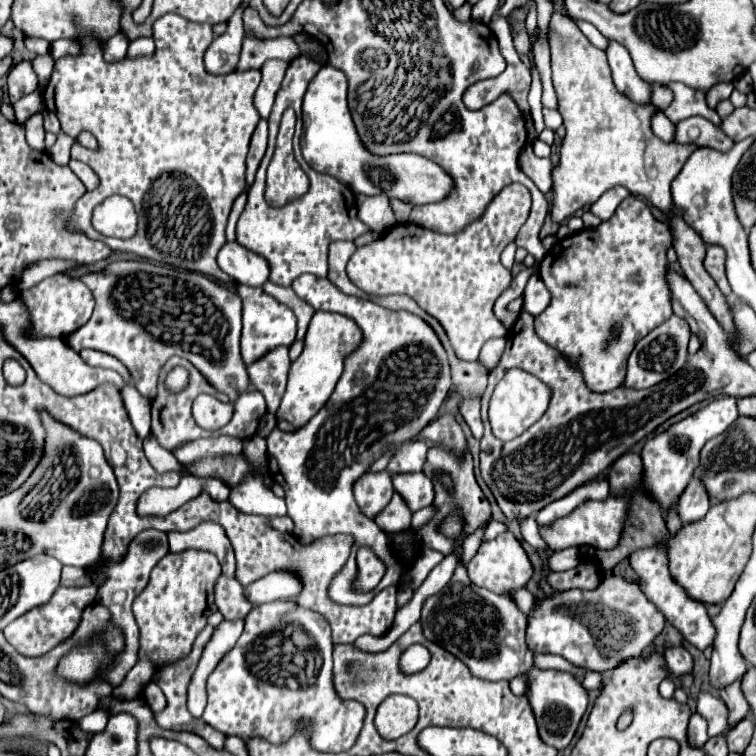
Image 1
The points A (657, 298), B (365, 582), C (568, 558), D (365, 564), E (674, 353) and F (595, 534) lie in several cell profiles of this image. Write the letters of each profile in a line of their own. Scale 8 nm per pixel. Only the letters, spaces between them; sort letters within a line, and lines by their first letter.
A
B D
C
E
F

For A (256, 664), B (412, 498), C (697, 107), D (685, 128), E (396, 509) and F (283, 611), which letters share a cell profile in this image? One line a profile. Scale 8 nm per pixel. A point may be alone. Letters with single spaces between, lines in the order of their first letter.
A F
B
C
D
E

